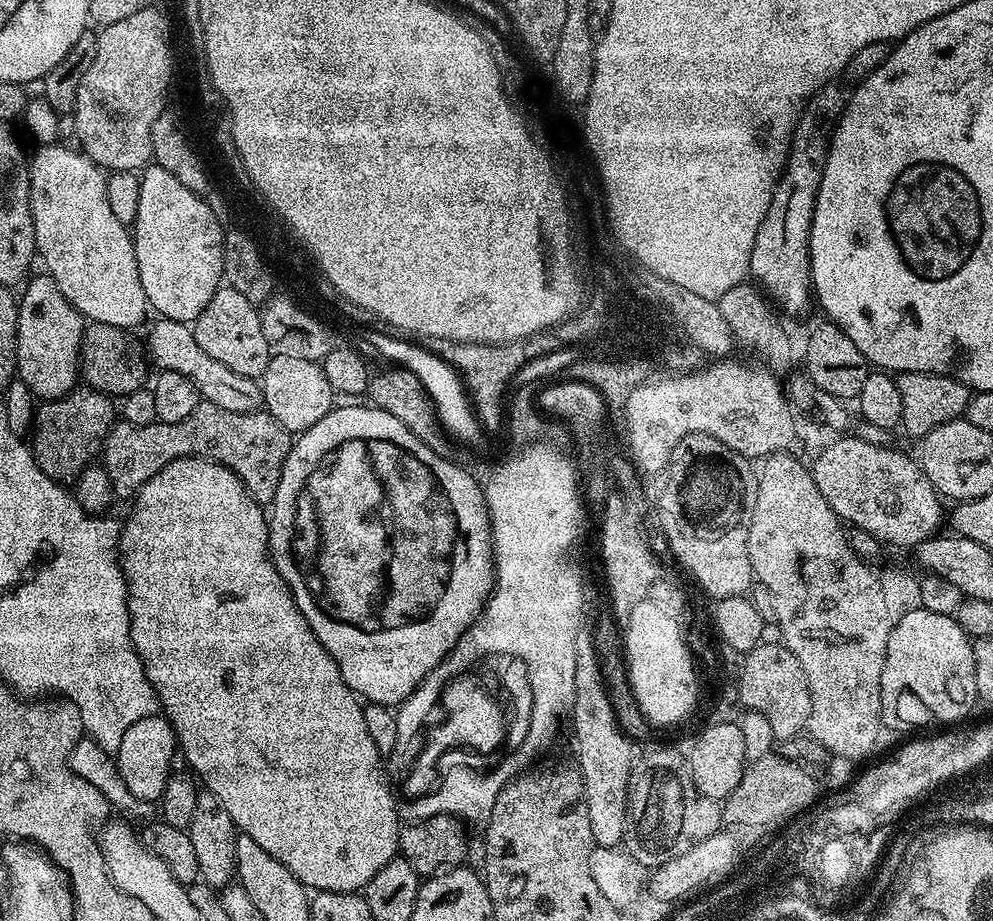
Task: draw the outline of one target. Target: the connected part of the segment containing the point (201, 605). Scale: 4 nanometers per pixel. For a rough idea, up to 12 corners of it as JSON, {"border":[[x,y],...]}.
{"border":[[229,468],[120,529],[182,756],[305,888],[402,817],[364,704]]}

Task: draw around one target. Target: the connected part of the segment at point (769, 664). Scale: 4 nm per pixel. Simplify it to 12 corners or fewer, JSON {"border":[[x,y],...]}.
{"border":[[782,642],[749,651],[737,699],[777,739],[801,735],[809,683]]}

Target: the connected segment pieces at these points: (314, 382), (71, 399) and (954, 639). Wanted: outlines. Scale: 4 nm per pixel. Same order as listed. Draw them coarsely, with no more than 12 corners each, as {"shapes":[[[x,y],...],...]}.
{"shapes":[[[273,355],[263,407],[289,434],[333,409],[314,360]],[[77,386],[43,401],[32,457],[75,481],[118,420],[113,397]],[[918,607],[888,634],[880,718],[952,726],[977,703],[973,641]]]}

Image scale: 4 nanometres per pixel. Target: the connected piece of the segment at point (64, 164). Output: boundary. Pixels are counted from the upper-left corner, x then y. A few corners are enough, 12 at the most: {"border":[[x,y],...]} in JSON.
{"border":[[61,143],[29,159],[35,244],[87,321],[150,305],[107,175]]}

